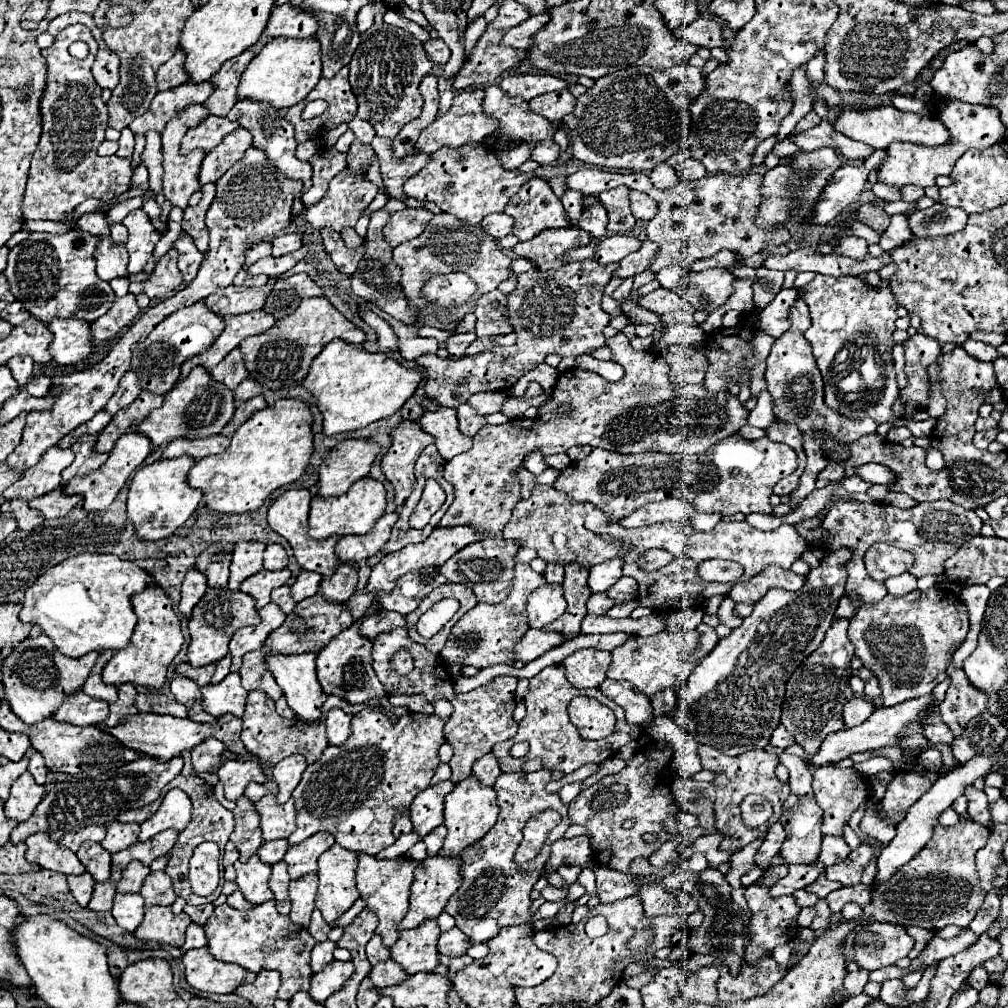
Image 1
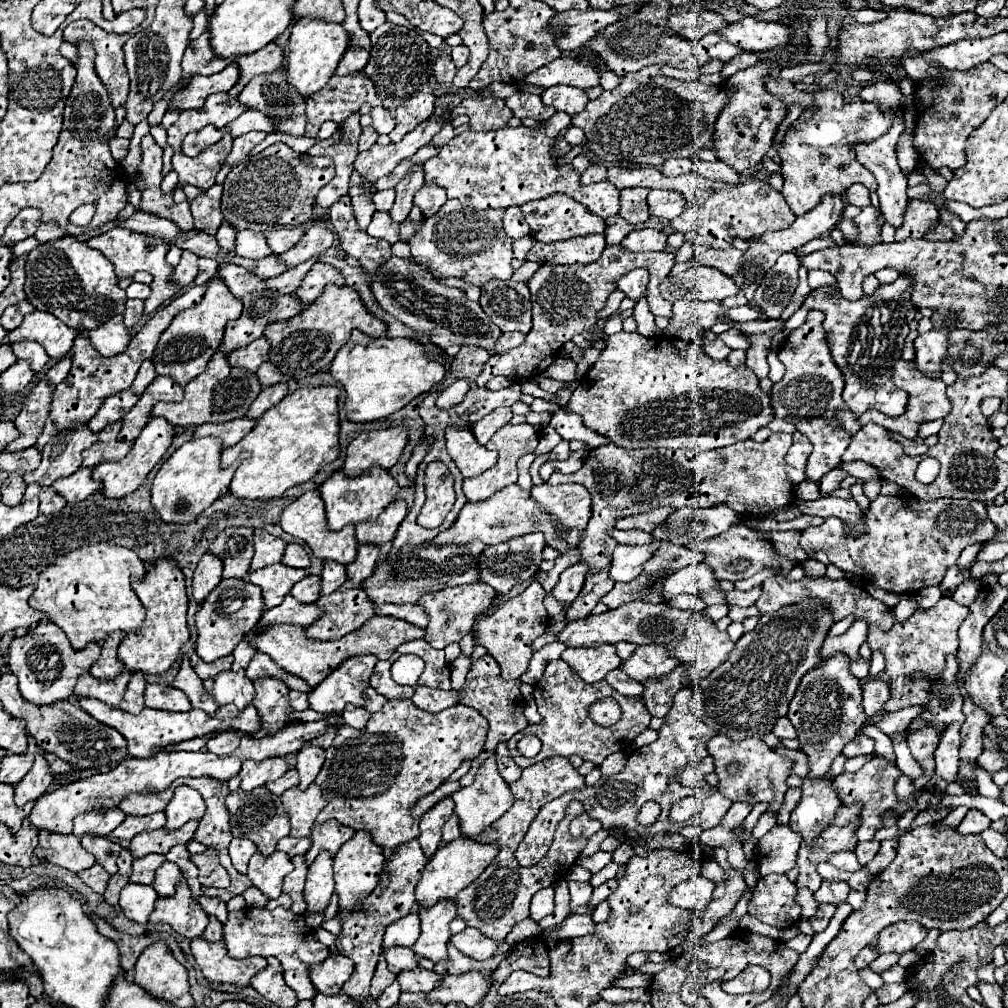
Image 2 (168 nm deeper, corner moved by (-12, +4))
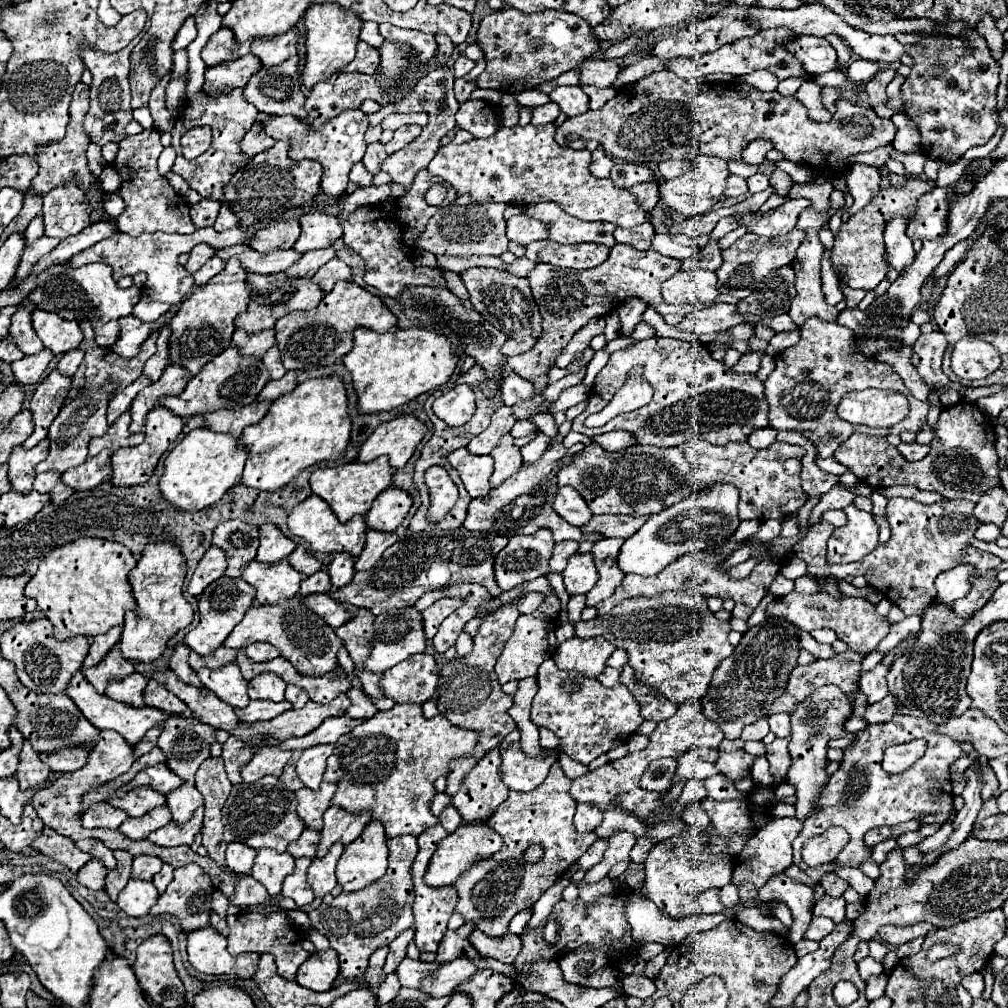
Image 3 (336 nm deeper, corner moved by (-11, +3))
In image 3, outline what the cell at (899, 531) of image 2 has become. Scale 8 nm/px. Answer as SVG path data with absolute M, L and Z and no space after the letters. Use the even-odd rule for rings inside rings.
M892 497L888 499L886 519L892 529L892 537L886 545L878 545L862 561L850 565L828 565L826 563L826 537L832 535L832 525L814 525L804 541L798 541L792 551L796 557L804 559L808 573L816 577L834 575L836 579L846 579L848 575L862 575L868 579L868 585L884 593L888 601L900 607L906 615L918 615L922 619L924 609L936 601L934 579L938 573L954 567L958 557L964 555L968 541L974 537L978 521L972 513L974 503L966 499L946 499L934 505L924 505L912 499Z

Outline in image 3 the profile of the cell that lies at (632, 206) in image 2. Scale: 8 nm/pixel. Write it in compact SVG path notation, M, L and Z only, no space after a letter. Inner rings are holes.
M648 181L648 183L634 185L630 191L638 197L640 205L644 207L644 211L652 211L656 207L658 199L660 199L658 197L658 183L656 181Z

